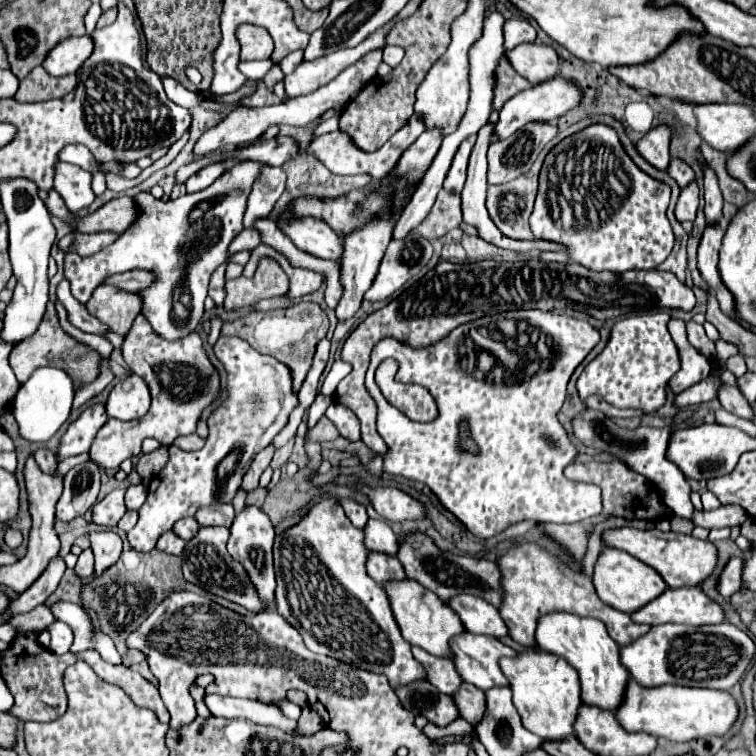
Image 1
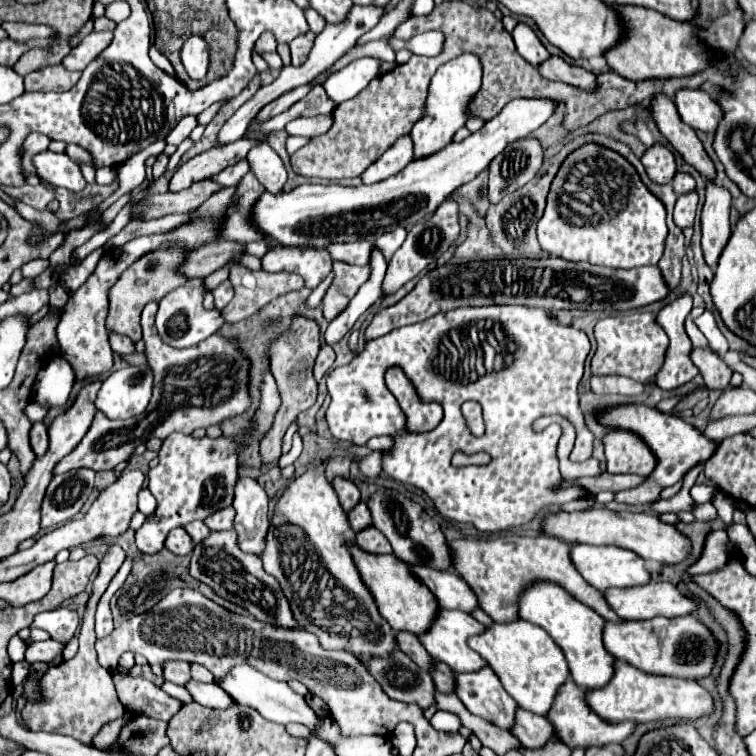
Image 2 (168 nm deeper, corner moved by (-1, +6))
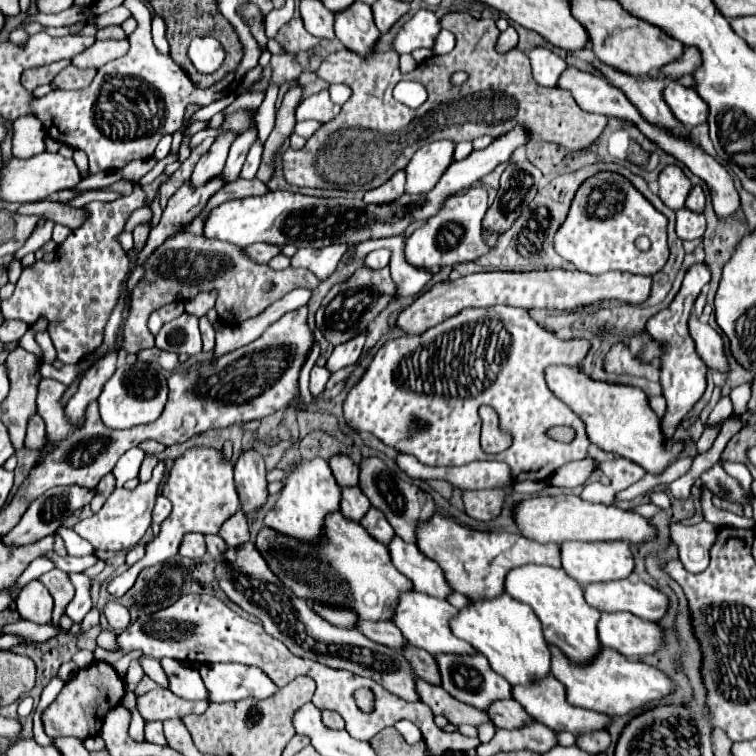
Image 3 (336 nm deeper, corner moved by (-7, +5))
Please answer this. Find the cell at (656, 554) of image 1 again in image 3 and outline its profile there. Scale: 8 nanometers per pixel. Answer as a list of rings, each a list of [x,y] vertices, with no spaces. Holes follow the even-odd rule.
[[[534,495],[518,505],[512,507],[512,517],[520,529],[520,533],[528,539],[534,539],[538,543],[564,543],[564,541],[618,541],[618,539],[626,539],[628,543],[642,543],[642,541],[650,541],[656,533],[654,527],[640,515],[632,513],[632,511],[624,511],[616,505],[600,505],[600,503],[590,503],[584,501],[576,495]]]

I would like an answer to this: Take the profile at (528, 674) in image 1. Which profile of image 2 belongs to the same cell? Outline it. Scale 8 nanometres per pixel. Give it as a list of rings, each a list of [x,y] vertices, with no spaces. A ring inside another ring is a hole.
[[[526,620],[494,624],[492,628],[486,628],[484,634],[470,638],[468,644],[498,674],[504,690],[518,702],[518,706],[538,716],[546,716],[550,712],[560,684],[570,678],[568,662],[564,660],[564,652],[560,652],[558,644],[542,628]]]

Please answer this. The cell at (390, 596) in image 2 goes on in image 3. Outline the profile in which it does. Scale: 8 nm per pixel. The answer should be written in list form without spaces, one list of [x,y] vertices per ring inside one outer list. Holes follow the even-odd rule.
[[[330,513],[324,521],[326,525],[326,541],[320,545],[302,545],[302,541],[294,541],[294,537],[286,537],[282,533],[274,533],[270,527],[262,527],[256,535],[256,549],[268,563],[270,571],[290,587],[296,597],[308,601],[322,601],[322,605],[348,607],[358,613],[360,619],[390,619],[394,613],[394,605],[398,595],[406,589],[412,589],[410,581],[398,573],[390,561],[390,553],[386,545],[376,541],[366,533],[366,529],[346,519],[342,513]]]

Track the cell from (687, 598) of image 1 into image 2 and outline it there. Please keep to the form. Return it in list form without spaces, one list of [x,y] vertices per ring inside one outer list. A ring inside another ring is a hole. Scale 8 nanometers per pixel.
[[[650,582],[622,590],[610,588],[604,592],[604,598],[624,620],[648,620],[654,616],[676,618],[698,612],[698,602],[670,582]]]

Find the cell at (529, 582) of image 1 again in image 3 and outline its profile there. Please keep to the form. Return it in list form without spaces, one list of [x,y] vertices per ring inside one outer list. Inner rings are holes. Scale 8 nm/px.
[[[434,511],[430,519],[418,521],[416,545],[426,557],[430,557],[440,565],[450,589],[470,599],[498,597],[500,593],[504,593],[504,577],[514,567],[526,563],[560,567],[560,545],[556,543],[536,543],[532,539],[508,531],[486,533],[486,531],[468,529],[456,523],[454,519],[440,515],[438,511]]]

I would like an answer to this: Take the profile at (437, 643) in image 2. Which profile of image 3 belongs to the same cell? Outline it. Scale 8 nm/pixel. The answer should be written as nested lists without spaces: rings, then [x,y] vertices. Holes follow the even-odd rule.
[[[404,591],[398,597],[398,605],[394,609],[394,615],[390,617],[390,621],[402,631],[402,637],[414,645],[420,647],[432,655],[436,653],[474,653],[474,647],[470,647],[470,643],[454,637],[454,633],[450,631],[450,617],[454,617],[456,609],[446,601],[446,599],[438,599],[438,597],[430,597],[426,593],[418,593],[418,591]]]

